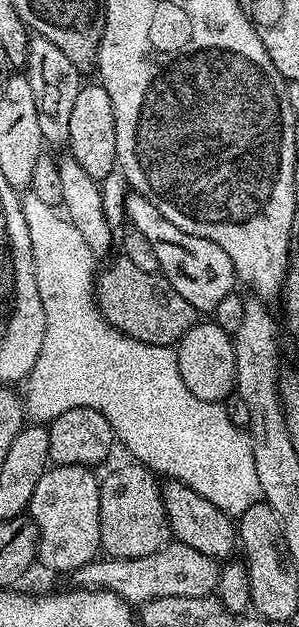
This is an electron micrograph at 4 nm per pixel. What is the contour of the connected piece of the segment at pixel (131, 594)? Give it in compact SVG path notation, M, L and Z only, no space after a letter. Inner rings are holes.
M170 541L147 557L98 558L85 567L80 567L77 571L72 572L71 579L77 582L74 584L78 588L104 589L115 593L130 605L140 605L147 601L155 601L155 597L213 595L217 590L217 583L221 579L221 567L218 560L207 557L207 553L199 553L199 549L191 549L191 545Z

